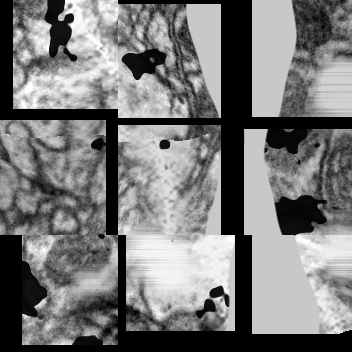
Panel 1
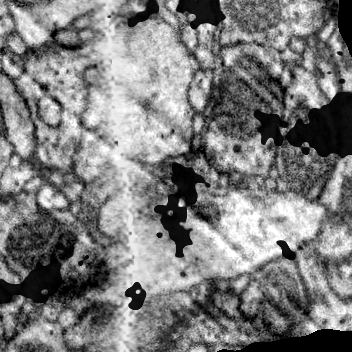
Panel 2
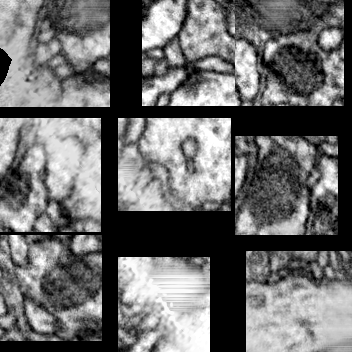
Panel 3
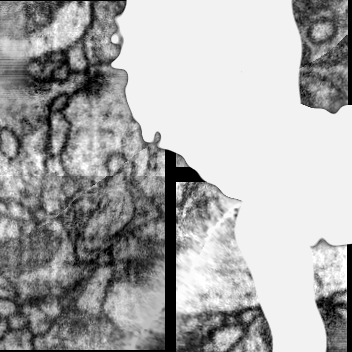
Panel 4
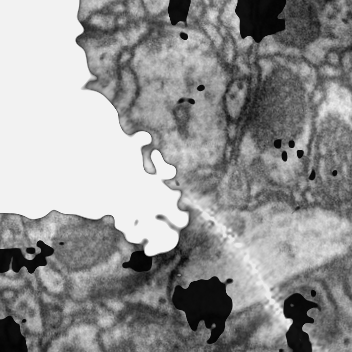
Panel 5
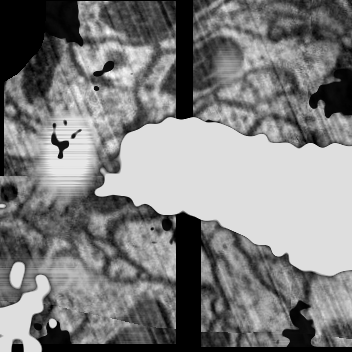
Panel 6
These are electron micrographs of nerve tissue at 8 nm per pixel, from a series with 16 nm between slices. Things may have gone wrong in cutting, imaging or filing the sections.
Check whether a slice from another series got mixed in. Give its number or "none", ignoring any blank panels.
6

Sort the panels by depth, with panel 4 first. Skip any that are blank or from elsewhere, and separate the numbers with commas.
4, 3, 5, 1, 2

